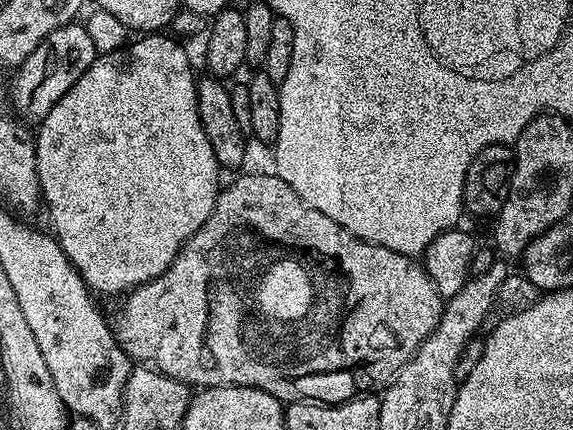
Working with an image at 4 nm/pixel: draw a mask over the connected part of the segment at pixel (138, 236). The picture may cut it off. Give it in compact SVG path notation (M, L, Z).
M143 34L132 42L128 48L119 48L116 52L96 55L95 61L73 82L73 86L63 95L61 102L49 110L49 114L38 121L35 137L35 161L39 171L39 190L42 203L47 204L51 215L53 235L59 241L61 250L69 262L79 271L79 276L92 293L119 292L126 293L139 284L149 282L162 274L177 258L187 239L195 233L209 218L215 200L221 191L219 175L221 169L217 158L213 158L213 146L205 138L205 129L201 126L201 114L197 114L197 72L191 69L191 60L187 52L178 44L178 39L167 34Z

